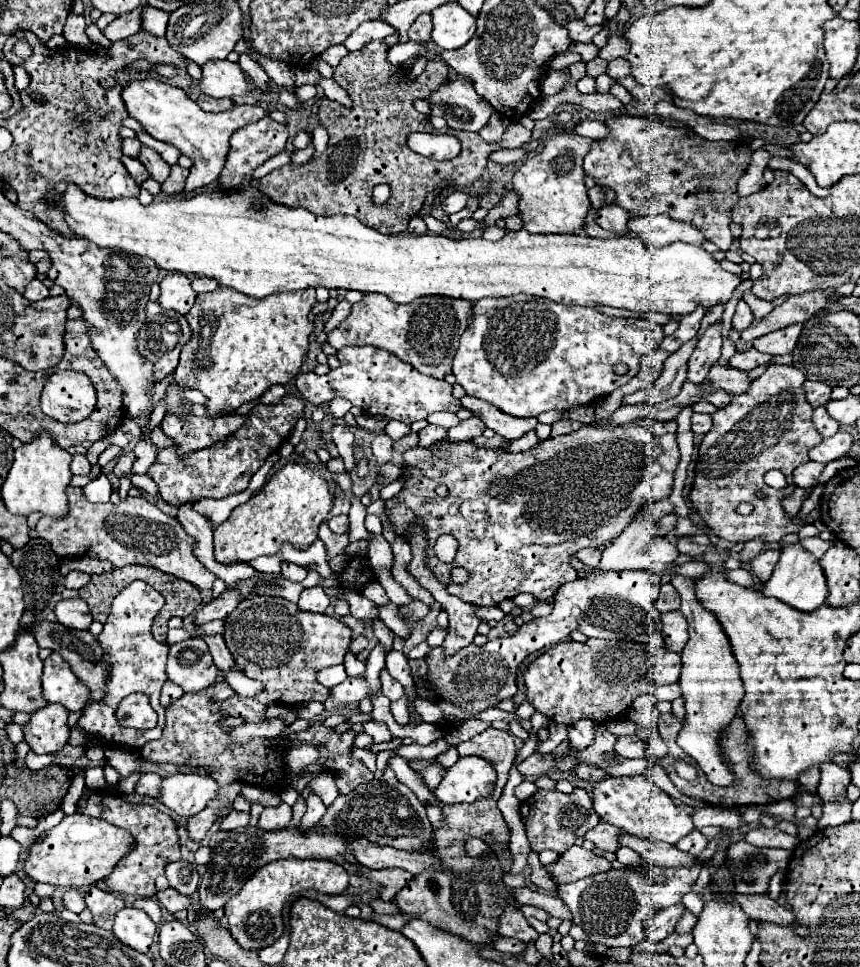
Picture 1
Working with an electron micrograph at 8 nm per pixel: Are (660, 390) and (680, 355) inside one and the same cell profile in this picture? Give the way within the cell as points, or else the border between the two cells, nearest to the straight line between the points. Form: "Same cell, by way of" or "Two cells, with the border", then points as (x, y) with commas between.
Same cell, by way of (671, 373)

